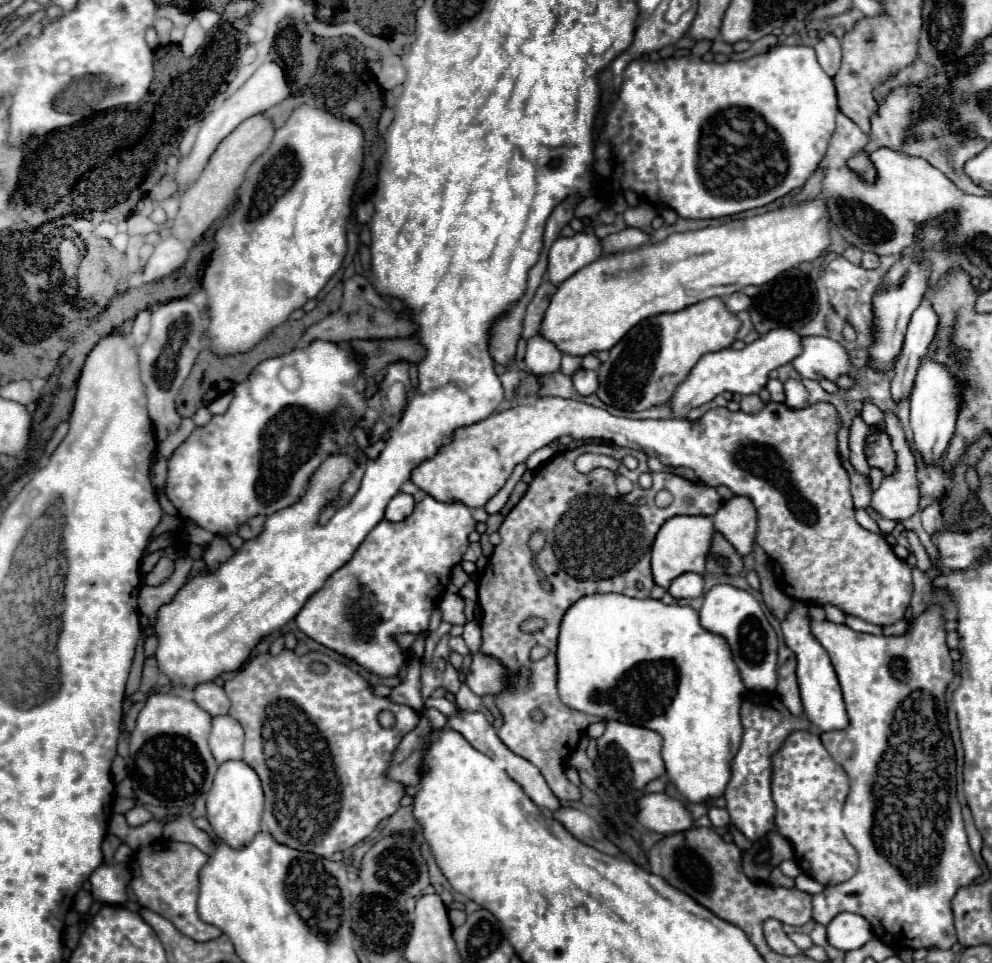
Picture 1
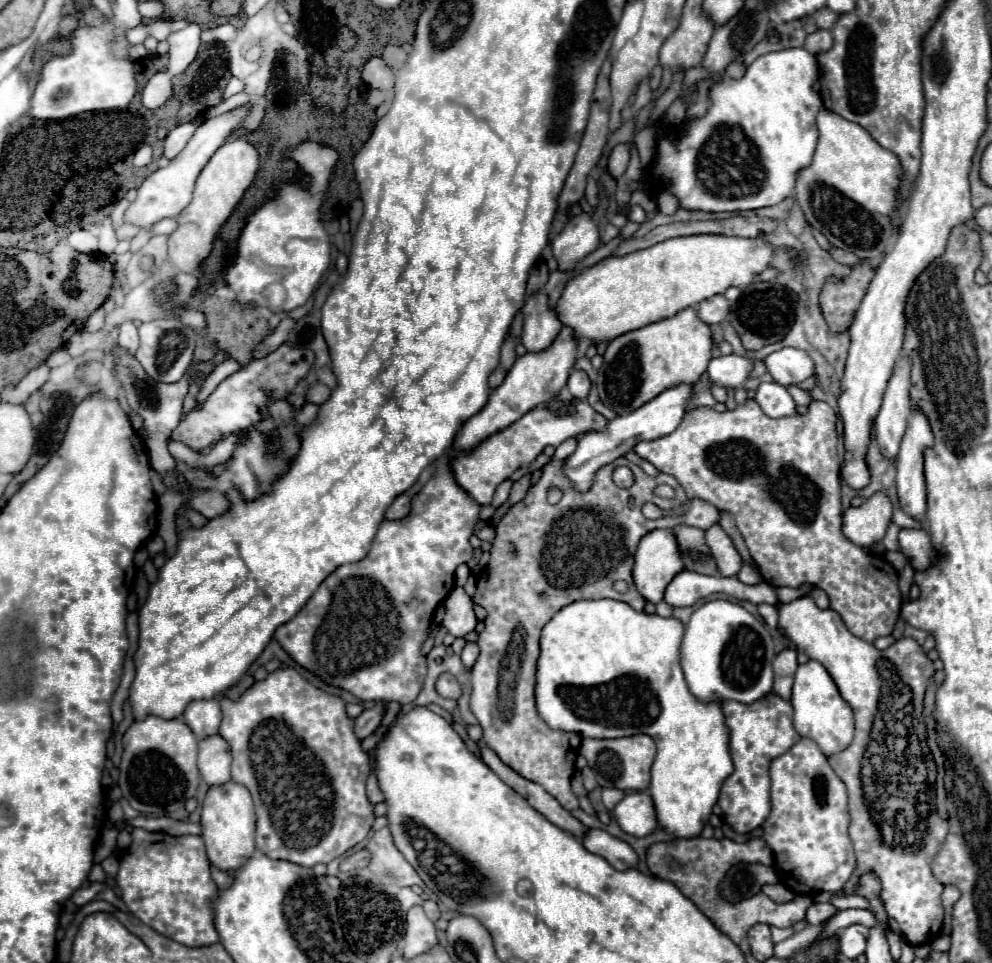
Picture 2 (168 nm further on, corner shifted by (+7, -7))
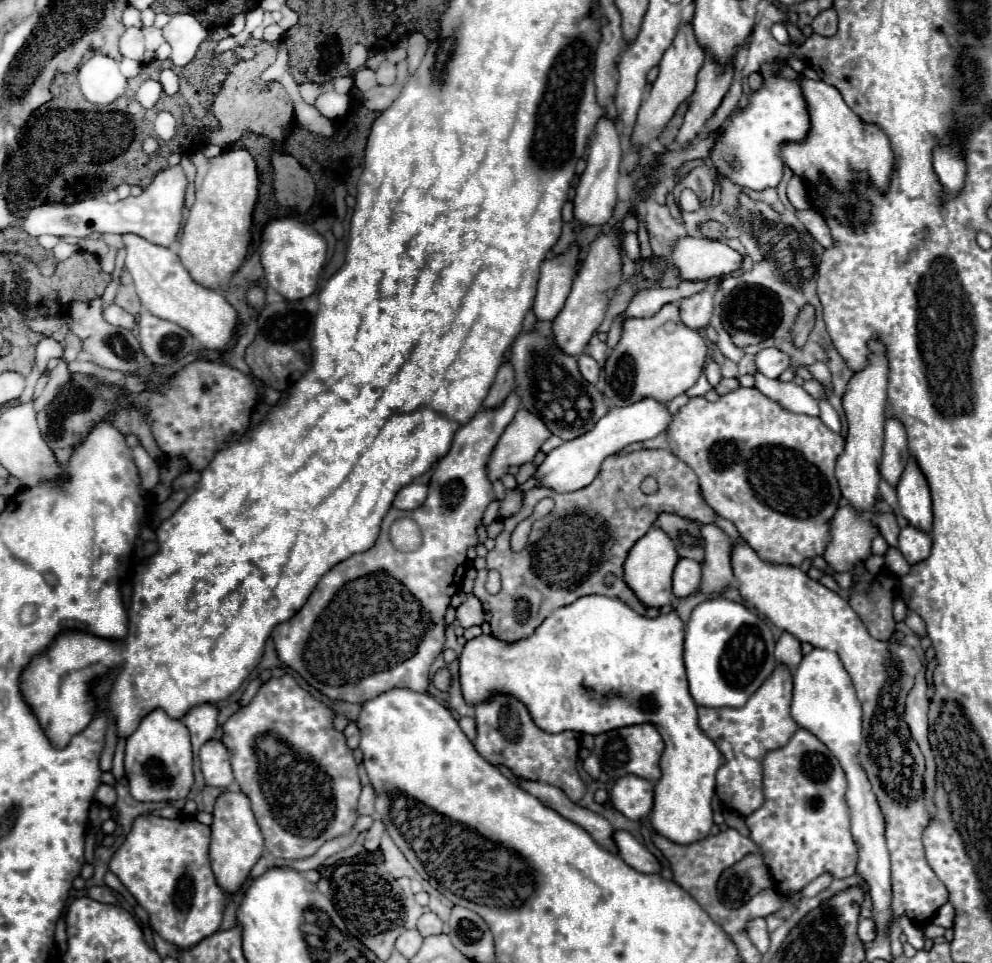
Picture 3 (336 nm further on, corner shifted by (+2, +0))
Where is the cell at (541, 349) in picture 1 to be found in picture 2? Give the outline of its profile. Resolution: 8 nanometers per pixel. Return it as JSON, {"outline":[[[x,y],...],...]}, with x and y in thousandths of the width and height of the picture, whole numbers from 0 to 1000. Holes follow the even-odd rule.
{"outline":[[[548,301],[536,303],[532,307],[526,320],[526,328],[528,341],[524,353],[532,366],[544,366],[552,361],[567,341],[560,320],[552,318],[552,305],[548,305]]]}

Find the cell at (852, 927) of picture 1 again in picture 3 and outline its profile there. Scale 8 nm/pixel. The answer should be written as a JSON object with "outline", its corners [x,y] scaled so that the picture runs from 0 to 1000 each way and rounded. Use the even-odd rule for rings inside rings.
{"outline":[[[866,954],[866,965],[864,965],[864,971],[870,979],[876,979],[884,973],[884,967],[880,963],[880,956],[878,954]]]}

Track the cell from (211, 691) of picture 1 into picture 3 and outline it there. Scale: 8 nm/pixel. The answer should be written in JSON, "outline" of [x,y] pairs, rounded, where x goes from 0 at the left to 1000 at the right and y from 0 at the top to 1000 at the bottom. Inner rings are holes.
{"outline":[[[203,730],[197,732],[186,745],[184,751],[189,753],[191,761],[193,761],[193,772],[195,772],[195,780],[201,780],[201,776],[215,767],[217,759],[219,759],[219,745],[221,745],[221,736],[213,730]]]}

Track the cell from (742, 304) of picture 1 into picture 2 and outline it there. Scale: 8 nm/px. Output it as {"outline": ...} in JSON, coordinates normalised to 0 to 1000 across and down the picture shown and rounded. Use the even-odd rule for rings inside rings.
{"outline":[[[722,305],[722,307],[706,314],[706,316],[702,318],[702,324],[704,324],[704,330],[706,330],[710,336],[718,339],[718,336],[728,334],[728,332],[734,328],[734,324],[736,324],[736,314],[734,314],[728,305]]]}

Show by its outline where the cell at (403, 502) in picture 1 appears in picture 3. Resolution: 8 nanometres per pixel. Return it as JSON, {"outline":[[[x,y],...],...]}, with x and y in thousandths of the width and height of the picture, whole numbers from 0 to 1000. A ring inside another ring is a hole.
{"outline":[[[412,502],[400,512],[400,516],[396,520],[396,526],[406,529],[406,531],[414,531],[414,529],[420,529],[428,520],[428,516],[430,516],[430,506],[428,504]]]}

